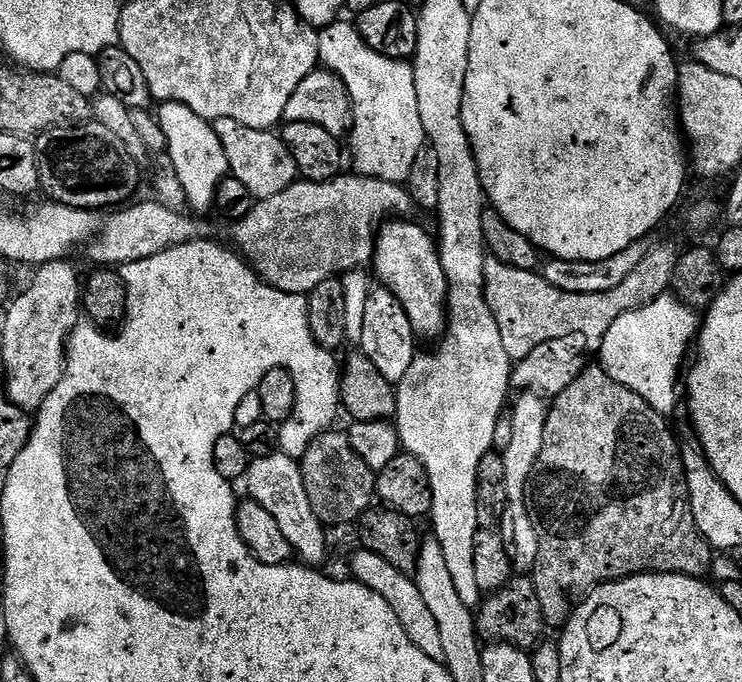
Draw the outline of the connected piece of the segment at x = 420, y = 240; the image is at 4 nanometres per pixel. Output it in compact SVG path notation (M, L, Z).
M392 218L379 229L374 257L375 279L402 302L402 310L406 310L406 318L410 318L410 326L417 337L421 341L436 342L448 327L448 283L433 233L431 236L412 222L408 218Z

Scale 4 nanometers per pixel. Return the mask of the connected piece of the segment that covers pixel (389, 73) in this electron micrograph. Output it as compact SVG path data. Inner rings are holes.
M337 22L320 32L320 64L335 72L352 95L352 164L355 175L407 185L418 150L426 147L411 63L391 60L366 46L355 23Z

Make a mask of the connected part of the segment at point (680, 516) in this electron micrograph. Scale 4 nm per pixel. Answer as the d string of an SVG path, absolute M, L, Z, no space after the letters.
M588 366L581 376L574 378L562 394L551 401L546 418L546 430L542 438L542 450L538 454L538 462L534 466L532 476L528 479L528 513L530 522L538 534L538 558L530 575L538 590L538 603L542 605L545 625L549 629L563 629L572 617L572 611L588 597L588 593L599 584L610 584L613 580L625 580L628 576L645 574L674 574L675 576L694 576L704 578L711 573L714 559L713 545L698 530L694 522L694 510L690 506L690 490L688 476L684 473L684 458L681 441L676 441L674 433L668 429L669 421L658 410L654 410L634 390L622 386L622 382L614 382L610 374L599 366Z

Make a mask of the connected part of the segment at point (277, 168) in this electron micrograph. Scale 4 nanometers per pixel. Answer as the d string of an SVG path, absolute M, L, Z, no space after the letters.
M234 118L215 121L214 127L218 134L218 142L222 142L222 150L226 150L231 175L246 186L246 190L255 201L269 200L297 183L299 177L297 163L294 162L293 155L290 154L283 139L275 131L242 126L234 122Z

